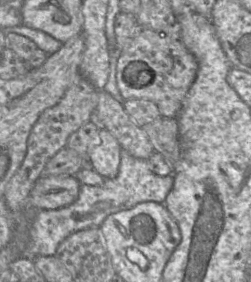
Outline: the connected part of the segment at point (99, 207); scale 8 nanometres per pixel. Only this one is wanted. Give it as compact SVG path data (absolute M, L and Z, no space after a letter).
M121 149L119 170L115 178L107 178L97 186L81 184L78 198L71 205L54 210L41 209L34 213L28 229L28 244L24 256L53 256L65 238L77 231L99 228L111 214L131 209L143 202L164 204L173 182L173 174L156 175L146 160L135 158Z

